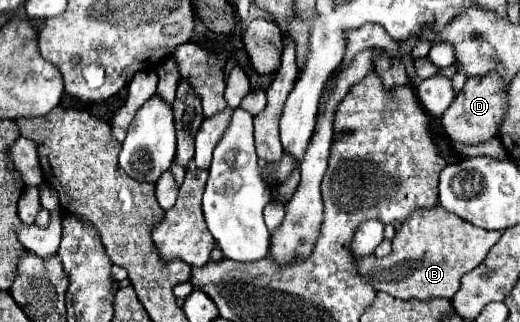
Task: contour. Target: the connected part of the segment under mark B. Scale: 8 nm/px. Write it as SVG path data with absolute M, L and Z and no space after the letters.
M441 206L413 212L403 224L391 243L391 254L385 258L355 258L361 276L373 284L377 290L391 294L399 300L431 300L431 298L451 298L463 274L481 264L491 250L491 246L501 238L501 232L491 232L469 224L467 220L447 212Z

